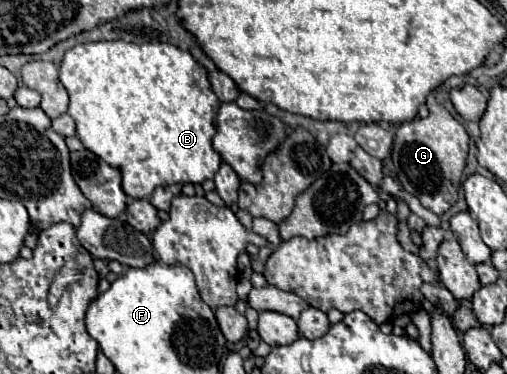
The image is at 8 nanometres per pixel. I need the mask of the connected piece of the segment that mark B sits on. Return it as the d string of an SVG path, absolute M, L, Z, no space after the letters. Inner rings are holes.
M98 41L84 43L84 45L76 45L74 49L66 51L62 63L60 63L60 81L66 87L68 95L70 95L70 109L68 113L74 117L76 121L76 135L80 137L80 141L84 143L86 149L90 149L94 155L98 155L100 159L104 159L110 167L116 167L122 173L122 189L128 197L132 199L144 199L148 197L156 187L160 185L172 185L172 183L204 183L206 179L212 179L214 173L218 171L222 159L220 155L212 149L212 139L214 139L214 113L218 113L220 101L218 97L212 93L208 77L206 77L206 69L200 67L192 55L180 51L174 45L168 43L126 43L126 41Z

